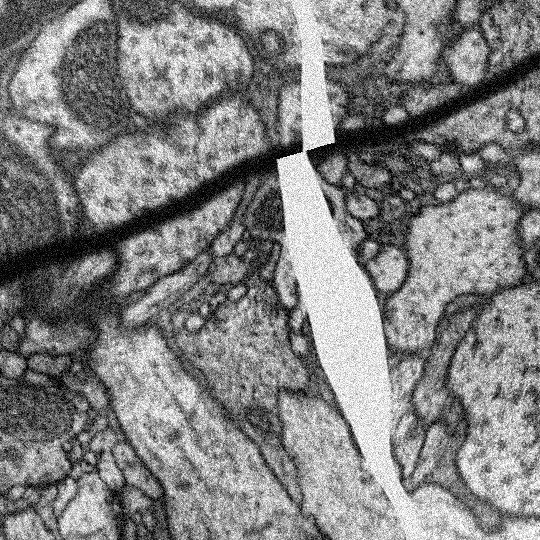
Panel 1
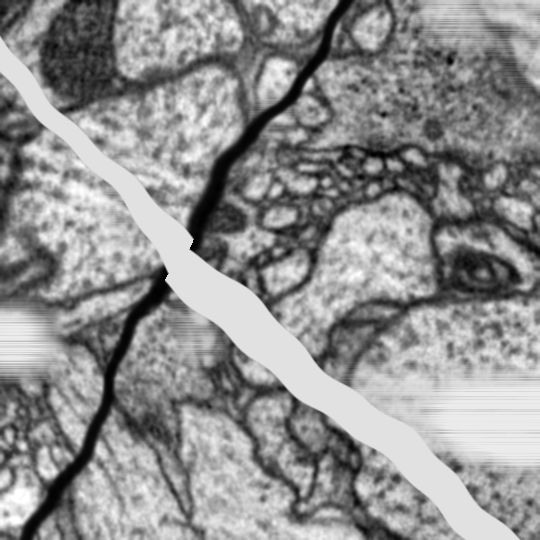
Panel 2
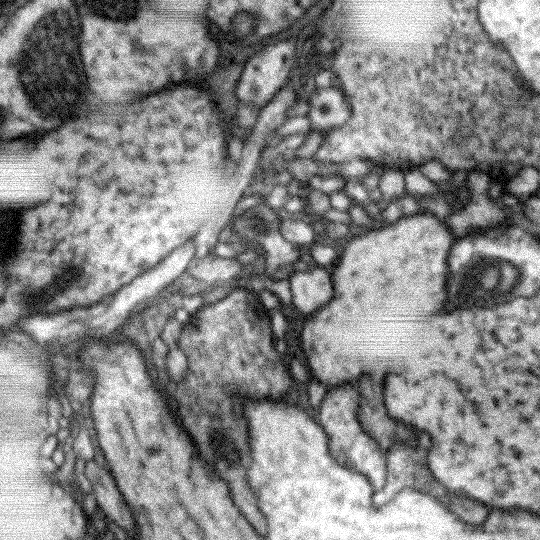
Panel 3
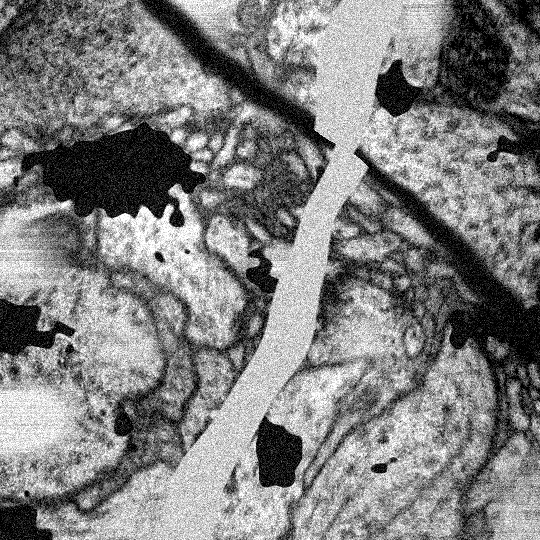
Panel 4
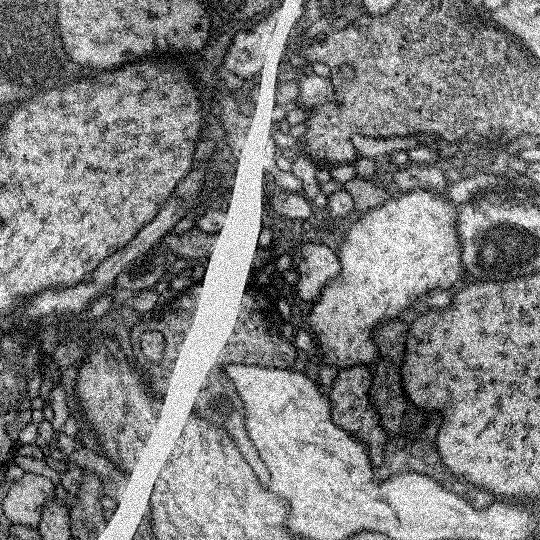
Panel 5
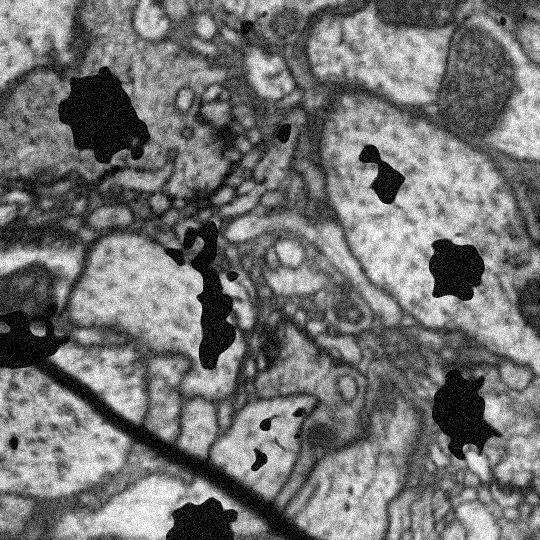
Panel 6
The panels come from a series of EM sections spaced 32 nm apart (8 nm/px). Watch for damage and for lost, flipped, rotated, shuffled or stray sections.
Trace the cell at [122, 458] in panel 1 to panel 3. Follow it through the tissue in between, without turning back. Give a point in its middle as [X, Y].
[108, 498]

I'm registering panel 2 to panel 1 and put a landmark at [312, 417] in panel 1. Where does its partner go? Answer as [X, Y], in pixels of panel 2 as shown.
[216, 434]

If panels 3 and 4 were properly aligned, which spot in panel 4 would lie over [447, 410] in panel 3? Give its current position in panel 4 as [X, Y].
[92, 375]

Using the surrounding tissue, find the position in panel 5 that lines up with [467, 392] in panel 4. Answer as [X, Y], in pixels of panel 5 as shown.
[103, 396]

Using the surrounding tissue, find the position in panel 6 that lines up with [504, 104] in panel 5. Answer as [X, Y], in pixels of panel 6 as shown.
[38, 147]

